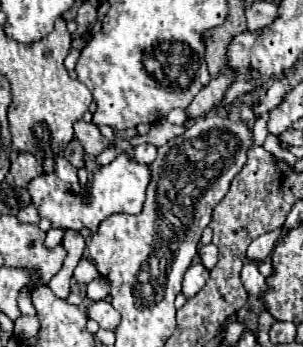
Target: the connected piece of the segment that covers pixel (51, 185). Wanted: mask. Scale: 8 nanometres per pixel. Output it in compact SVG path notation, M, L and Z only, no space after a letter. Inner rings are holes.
M120 152L108 166L102 166L94 174L90 192L78 186L78 178L76 174L72 174L72 164L66 158L56 158L56 172L34 178L28 186L28 192L32 196L32 204L38 208L38 214L42 218L48 218L54 228L64 230L90 228L92 232L96 232L98 224L112 214L138 214L142 210L148 184L150 184L150 166L140 164L128 154ZM84 194L88 194L86 202L82 200Z

